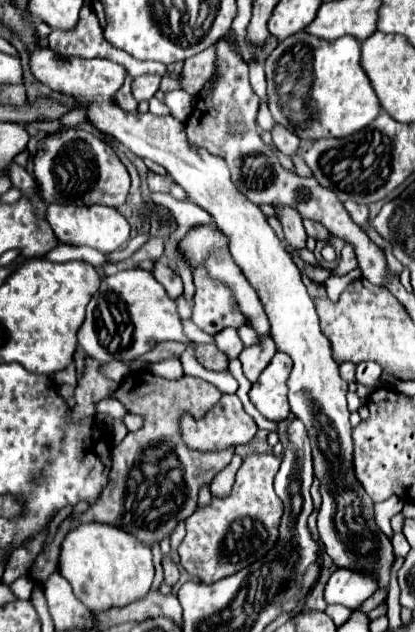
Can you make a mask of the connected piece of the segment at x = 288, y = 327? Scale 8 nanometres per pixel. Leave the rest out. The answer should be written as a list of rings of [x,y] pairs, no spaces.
[[[35,44],[29,50],[29,66],[33,76],[43,82],[45,86],[49,86],[55,92],[67,94],[71,98],[79,96],[79,108],[87,110],[87,120],[103,134],[113,136],[115,140],[119,140],[123,146],[127,146],[133,154],[137,154],[139,158],[149,158],[157,164],[161,164],[169,176],[187,192],[187,198],[201,206],[203,210],[207,210],[213,218],[213,222],[217,224],[217,228],[227,236],[229,240],[229,250],[231,256],[235,260],[235,264],[241,268],[241,272],[245,274],[245,278],[249,280],[249,284],[257,290],[265,312],[269,316],[269,324],[271,324],[271,338],[277,344],[277,350],[285,352],[291,356],[293,360],[293,370],[289,376],[289,404],[291,404],[291,412],[305,424],[309,438],[311,438],[311,448],[313,448],[313,470],[315,470],[315,478],[321,482],[319,492],[323,498],[321,510],[317,514],[317,528],[321,534],[321,544],[325,554],[333,560],[333,564],[337,568],[347,568],[353,572],[361,572],[361,574],[371,574],[377,580],[377,588],[379,590],[389,590],[389,574],[391,574],[391,566],[395,562],[395,554],[393,554],[393,546],[391,540],[383,534],[383,530],[377,526],[375,522],[375,502],[367,496],[367,492],[363,490],[361,482],[355,476],[355,468],[353,468],[353,428],[349,422],[349,408],[347,408],[347,382],[341,378],[339,374],[339,364],[333,360],[333,352],[331,352],[331,344],[325,338],[325,334],[319,328],[319,318],[315,312],[315,304],[311,300],[311,296],[307,294],[307,288],[301,280],[301,272],[295,266],[295,262],[291,260],[291,256],[285,252],[281,240],[275,236],[275,232],[271,230],[271,226],[267,224],[263,212],[259,210],[257,204],[253,204],[231,180],[231,172],[227,168],[227,162],[211,152],[207,152],[205,148],[193,146],[187,138],[185,132],[185,124],[175,120],[173,116],[153,116],[151,112],[125,112],[121,110],[113,96],[117,94],[117,90],[121,88],[123,80],[125,80],[125,68],[111,62],[111,60],[101,60],[101,58],[93,58],[93,60],[85,60],[85,58],[77,58],[77,56],[61,56],[55,50],[51,50],[49,46],[41,46]]]

